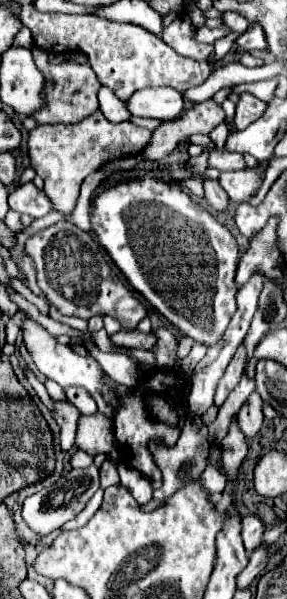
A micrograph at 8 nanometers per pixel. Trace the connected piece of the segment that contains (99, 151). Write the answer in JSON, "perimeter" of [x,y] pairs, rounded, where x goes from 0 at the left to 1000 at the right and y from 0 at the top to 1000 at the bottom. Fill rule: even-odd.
{"perimeter":[[[331,184],[317,194],[289,197],[268,207],[136,207],[101,217],[94,254],[108,280],[157,304],[157,321],[185,334],[185,351],[247,361],[261,337],[275,331],[275,311],[289,297],[352,280],[359,274],[443,260],[484,257],[526,237],[526,220],[470,210],[463,204],[380,204],[352,184]]]}

